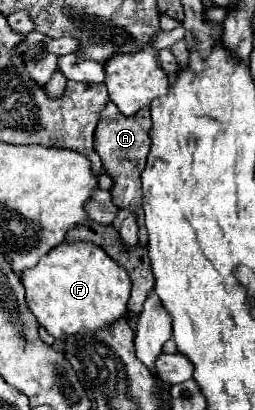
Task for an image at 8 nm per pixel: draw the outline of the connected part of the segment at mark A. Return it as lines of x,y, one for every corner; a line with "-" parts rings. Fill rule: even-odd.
107,103
107,107
101,113
101,119
97,123
95,129
95,151
99,153
105,171
109,173
109,177
113,179
113,187
111,187
111,195
113,195
113,203
119,209
129,209
139,217
139,241
147,243
147,229
143,225
143,209
141,209
141,171
145,169
145,157
149,153
151,147
151,117
149,117
149,109
141,109
139,113
135,113
133,117
125,117
123,113
119,113
119,109
115,107
115,103

